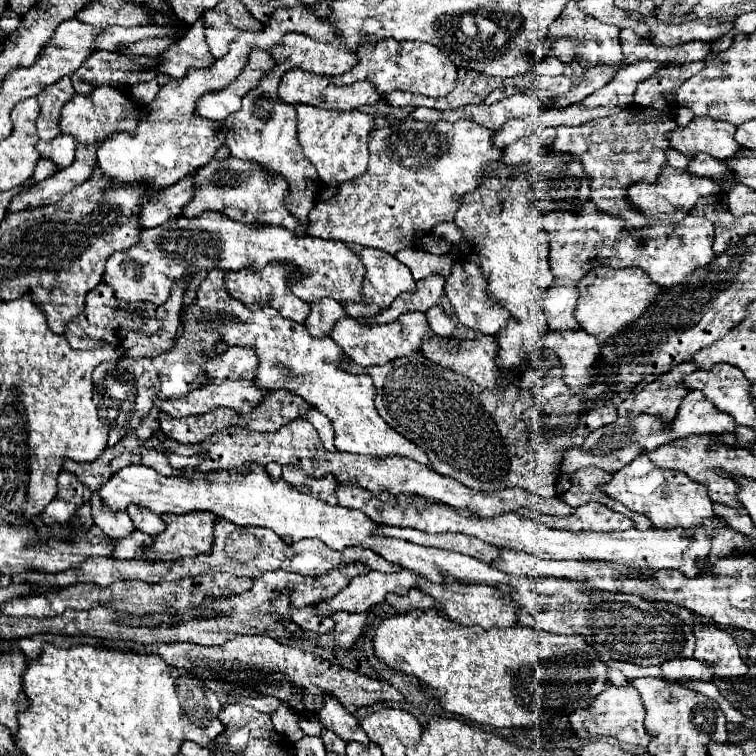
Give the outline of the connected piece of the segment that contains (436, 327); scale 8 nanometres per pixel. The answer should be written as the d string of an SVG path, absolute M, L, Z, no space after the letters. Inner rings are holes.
M438 305L438 307L432 307L430 311L428 311L428 323L432 325L432 330L439 336L448 337L451 336L456 323L454 323L454 319Z

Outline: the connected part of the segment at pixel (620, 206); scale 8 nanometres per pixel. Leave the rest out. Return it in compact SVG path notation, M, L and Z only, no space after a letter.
M633 105L628 109L626 121L622 121L622 113L618 113L616 117L596 119L580 127L558 127L552 149L568 153L582 163L584 175L590 180L590 200L599 211L628 221L630 229L636 229L648 223L648 217L640 215L626 203L624 189L636 181L656 181L662 167L666 165L666 133L670 133L676 127L677 124L669 111L652 108L642 110L642 107Z

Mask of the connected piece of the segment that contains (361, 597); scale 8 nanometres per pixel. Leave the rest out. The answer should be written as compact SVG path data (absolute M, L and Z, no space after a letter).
M402 569L398 573L368 573L354 577L346 589L342 589L336 597L318 603L316 615L330 617L336 611L348 611L348 613L366 613L374 605L384 603L384 597L388 593L394 595L406 595L412 587L416 587L418 575L414 575L408 569Z

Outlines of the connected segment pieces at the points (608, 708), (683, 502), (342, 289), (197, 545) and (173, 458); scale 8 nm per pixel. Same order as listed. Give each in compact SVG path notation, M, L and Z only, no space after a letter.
M612 685L606 691L602 691L586 709L578 709L570 715L570 725L578 733L578 737L588 737L588 739L612 737L618 743L646 747L652 741L652 737L648 733L644 733L642 721L644 721L644 707L640 701L640 693L636 693L636 689L630 685L626 685L626 687Z
M648 455L636 457L632 463L616 471L612 479L600 487L608 497L620 501L630 511L646 515L652 521L652 525L658 529L672 529L680 525L692 533L698 529L702 519L714 517L712 501L704 485L690 481L684 473L676 473L670 469L658 469L656 465L652 465Z
M208 211L200 217L172 217L164 225L154 229L142 229L140 241L126 251L116 251L106 261L104 283L112 287L118 301L126 303L154 303L156 307L168 301L170 289L178 279L186 279L188 287L192 277L200 271L222 269L240 271L244 267L264 269L268 263L294 263L296 267L308 271L308 275L292 281L292 291L296 297L318 303L324 297L336 301L361 302L361 288L365 268L358 255L340 241L318 239L318 237L296 237L292 231L274 225L248 227L228 219L222 213Z
M186 513L186 515L164 515L166 531L162 531L152 547L142 553L154 561L176 561L182 557L208 555L214 545L214 523L218 521L212 513Z
M166 454L170 460L170 465L175 469L182 469L185 467L195 467L196 463L200 463L205 459L205 455L199 455L194 457L185 457L175 454Z

